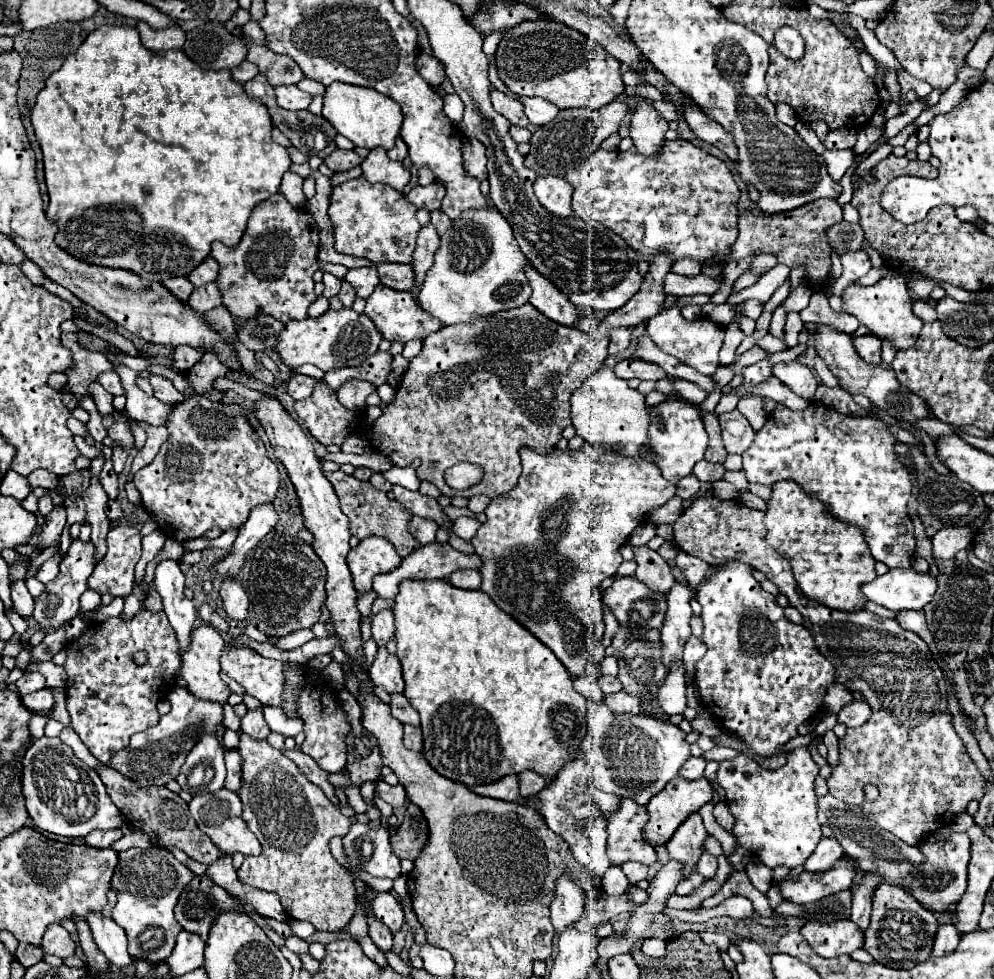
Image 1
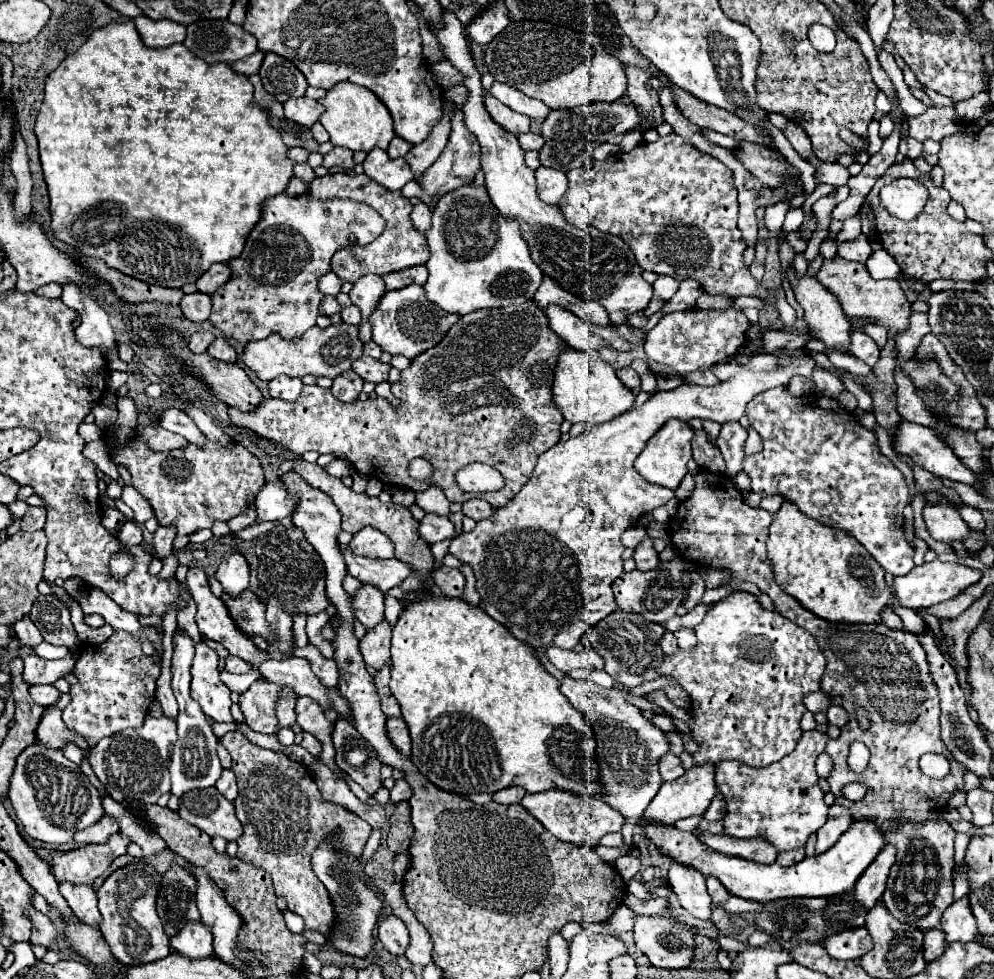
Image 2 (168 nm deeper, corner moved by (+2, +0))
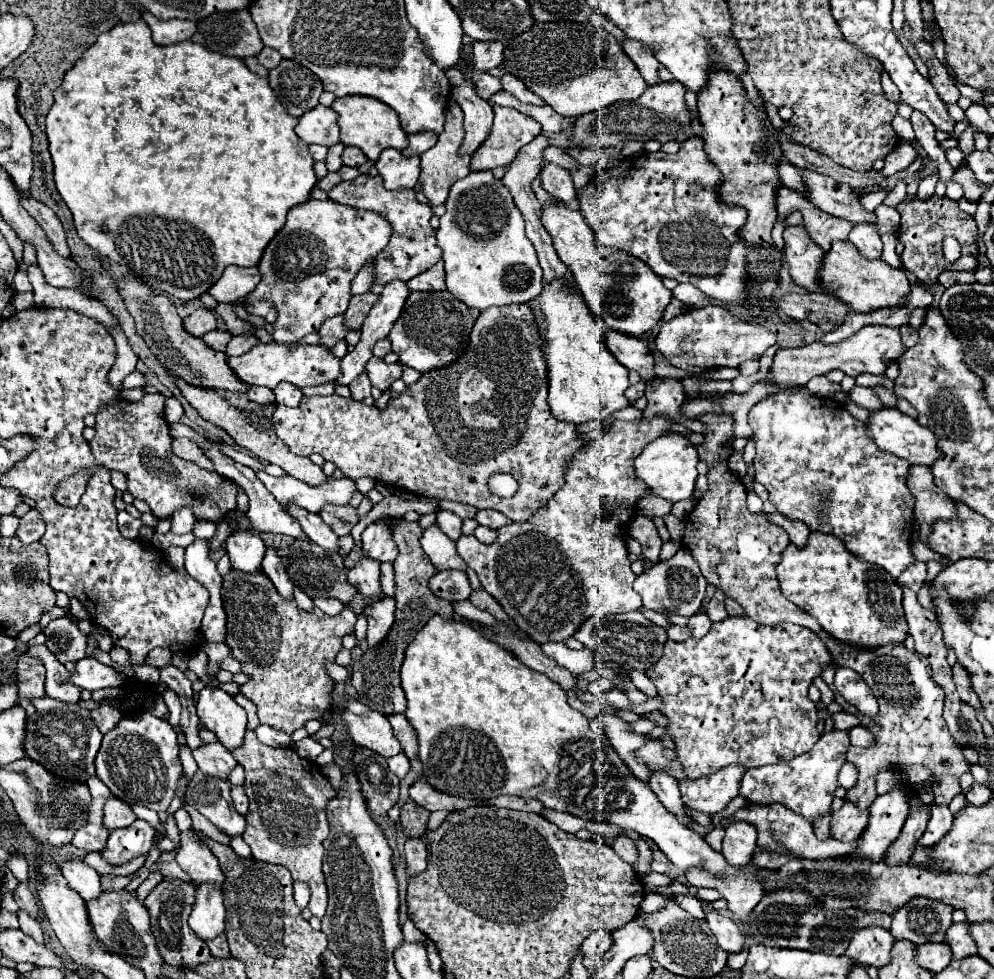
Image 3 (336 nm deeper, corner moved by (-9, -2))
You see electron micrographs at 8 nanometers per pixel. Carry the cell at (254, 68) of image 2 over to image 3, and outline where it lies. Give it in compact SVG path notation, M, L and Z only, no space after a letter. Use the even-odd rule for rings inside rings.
M264 48L260 54L258 54L258 64L262 64L264 68L268 68L268 70L272 70L272 68L276 68L278 64L280 64L280 60L282 60L282 56L274 50L274 48Z

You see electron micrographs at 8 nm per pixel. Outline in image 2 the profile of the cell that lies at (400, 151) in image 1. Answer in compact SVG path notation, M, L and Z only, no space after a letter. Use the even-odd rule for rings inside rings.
M395 136L395 138L391 140L389 148L387 148L387 154L389 154L391 158L401 158L401 156L405 156L409 150L411 150L411 144L409 144L409 142L405 142L403 138Z

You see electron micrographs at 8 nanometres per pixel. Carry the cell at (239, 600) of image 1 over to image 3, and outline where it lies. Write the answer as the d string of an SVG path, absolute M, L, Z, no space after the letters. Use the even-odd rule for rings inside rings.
M248 530L232 532L226 540L226 552L230 556L232 570L244 572L244 574L256 574L262 570L264 560L264 542L260 534L252 534Z

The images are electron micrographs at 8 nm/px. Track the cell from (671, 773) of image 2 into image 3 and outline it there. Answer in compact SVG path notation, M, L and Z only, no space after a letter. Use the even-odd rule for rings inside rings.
M654 738L654 740L650 740L644 748L640 748L636 754L638 754L638 758L640 758L642 762L646 762L652 770L664 770L666 764L670 762L664 752L666 752L666 746L662 744L662 740Z

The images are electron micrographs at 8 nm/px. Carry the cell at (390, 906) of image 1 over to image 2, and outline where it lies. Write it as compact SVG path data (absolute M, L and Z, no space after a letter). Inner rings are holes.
M387 916L379 922L379 940L389 954L399 958L405 956L405 950L409 946L409 932L397 916Z

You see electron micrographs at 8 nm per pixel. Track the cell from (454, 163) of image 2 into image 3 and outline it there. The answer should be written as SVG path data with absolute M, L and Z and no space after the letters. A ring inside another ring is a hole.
M464 82L462 86L452 90L458 106L464 112L464 142L460 146L460 156L474 156L476 150L482 146L482 142L488 138L492 128L492 106L488 106L486 100L482 100L474 90L470 82Z

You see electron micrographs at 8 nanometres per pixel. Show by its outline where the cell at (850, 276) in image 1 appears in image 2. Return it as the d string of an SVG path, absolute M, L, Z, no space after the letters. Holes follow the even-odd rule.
M861 234L859 238L855 240L847 240L847 242L841 242L839 244L839 256L845 258L845 260L851 260L851 262L861 262L865 264L867 258L871 256L871 244L869 244L869 238L865 234Z

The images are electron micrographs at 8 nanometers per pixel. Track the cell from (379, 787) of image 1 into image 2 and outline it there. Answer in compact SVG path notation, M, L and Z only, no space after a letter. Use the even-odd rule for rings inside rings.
M397 780L395 786L391 788L391 802L393 804L397 804L401 800L409 800L411 796L413 796L413 790L411 790L411 786L405 780Z

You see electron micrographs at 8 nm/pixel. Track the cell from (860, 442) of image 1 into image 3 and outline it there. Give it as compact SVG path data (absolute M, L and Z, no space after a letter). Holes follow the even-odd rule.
M804 386L790 388L758 402L750 410L748 422L756 440L754 478L766 486L770 502L780 514L806 522L810 530L838 536L852 554L882 566L894 578L898 578L910 564L918 562L910 550L916 504L906 484L910 464L890 452L878 450L874 446L876 442L868 436L864 422L856 420L842 404L836 404L830 398L812 396Z

